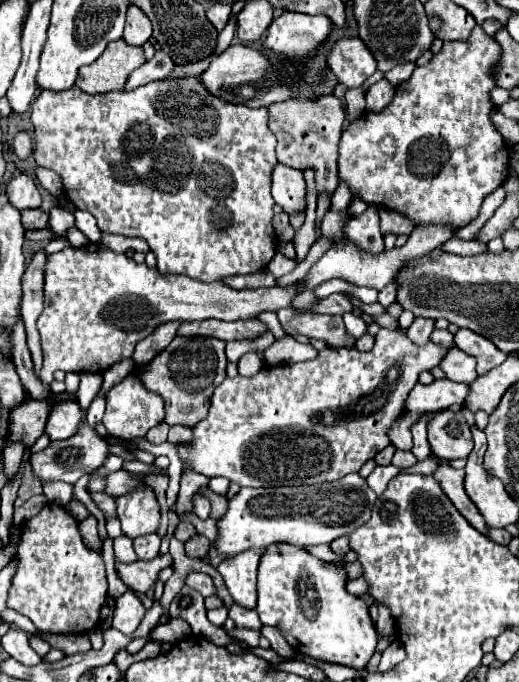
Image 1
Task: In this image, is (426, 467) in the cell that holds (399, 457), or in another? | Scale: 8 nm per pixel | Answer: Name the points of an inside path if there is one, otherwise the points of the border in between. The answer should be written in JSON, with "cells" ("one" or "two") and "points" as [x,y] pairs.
{"cells":"two","points":[[401,470],[408,469],[419,462]]}

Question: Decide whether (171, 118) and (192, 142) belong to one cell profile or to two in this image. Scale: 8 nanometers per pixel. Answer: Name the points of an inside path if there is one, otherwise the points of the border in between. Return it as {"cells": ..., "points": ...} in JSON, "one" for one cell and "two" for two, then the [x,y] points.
{"cells":"one","points":[[183,130]]}

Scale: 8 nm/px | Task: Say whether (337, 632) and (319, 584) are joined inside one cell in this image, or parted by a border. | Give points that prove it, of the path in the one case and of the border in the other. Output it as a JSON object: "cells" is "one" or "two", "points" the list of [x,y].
{"cells":"one","points":[[334,606]]}

